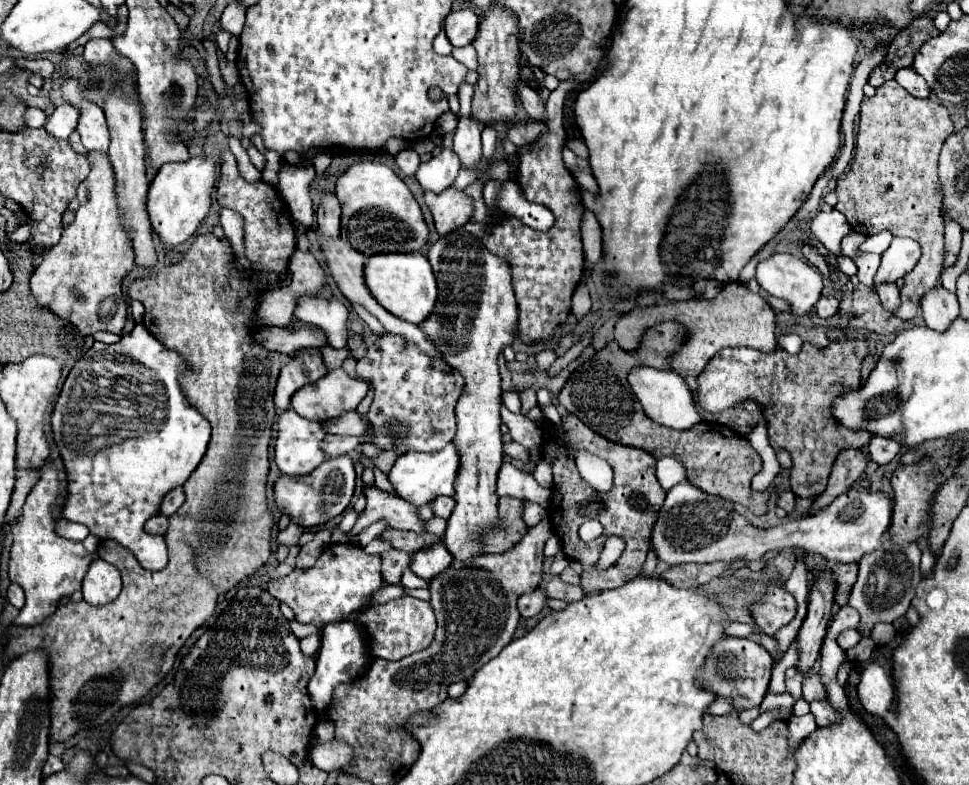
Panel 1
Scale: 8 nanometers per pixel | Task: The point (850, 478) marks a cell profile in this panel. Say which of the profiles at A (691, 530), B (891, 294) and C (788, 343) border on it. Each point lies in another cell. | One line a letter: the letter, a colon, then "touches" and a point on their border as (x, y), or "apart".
A: touches (832, 502)
B: apart
C: apart

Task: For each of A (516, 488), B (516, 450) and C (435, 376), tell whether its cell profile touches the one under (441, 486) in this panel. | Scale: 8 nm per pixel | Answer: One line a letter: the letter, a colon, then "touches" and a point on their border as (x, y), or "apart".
A: apart
B: apart
C: touches (426, 451)

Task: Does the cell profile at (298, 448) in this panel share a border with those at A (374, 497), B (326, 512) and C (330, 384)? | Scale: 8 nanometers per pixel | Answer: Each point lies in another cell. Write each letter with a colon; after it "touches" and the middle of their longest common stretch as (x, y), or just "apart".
A: apart
B: touches (304, 474)
C: touches (304, 416)

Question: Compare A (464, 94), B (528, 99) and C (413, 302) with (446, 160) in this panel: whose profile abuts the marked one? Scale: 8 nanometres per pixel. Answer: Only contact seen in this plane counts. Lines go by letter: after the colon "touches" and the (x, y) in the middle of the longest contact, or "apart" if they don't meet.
A: apart
B: apart
C: apart

